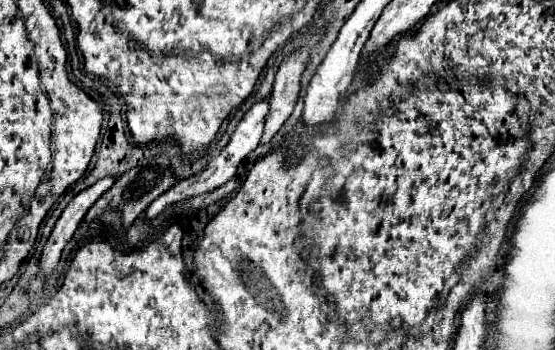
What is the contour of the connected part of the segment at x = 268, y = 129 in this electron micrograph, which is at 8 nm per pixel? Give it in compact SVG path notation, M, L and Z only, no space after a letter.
M302 48L302 50L294 52L292 56L288 56L280 64L280 68L276 72L272 94L268 98L270 112L266 114L264 134L260 138L260 144L268 144L274 138L274 134L280 130L280 126L292 114L294 104L298 100L300 76L302 76L302 72L306 68L306 62L308 62L308 48Z

